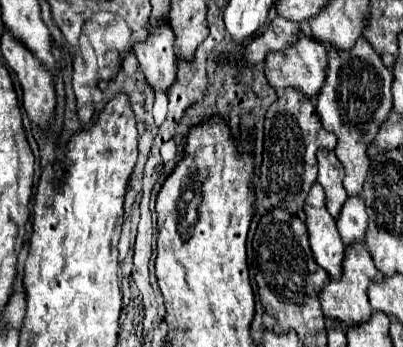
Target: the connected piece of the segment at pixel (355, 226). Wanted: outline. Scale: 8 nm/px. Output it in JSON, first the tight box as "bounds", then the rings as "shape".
{"bounds":[336,198,368,246],"shape":[[[348,198],[340,218],[336,220],[336,228],[340,232],[340,238],[344,246],[352,246],[356,242],[364,244],[364,234],[368,228],[368,216],[364,210],[364,200],[362,198]]]}

